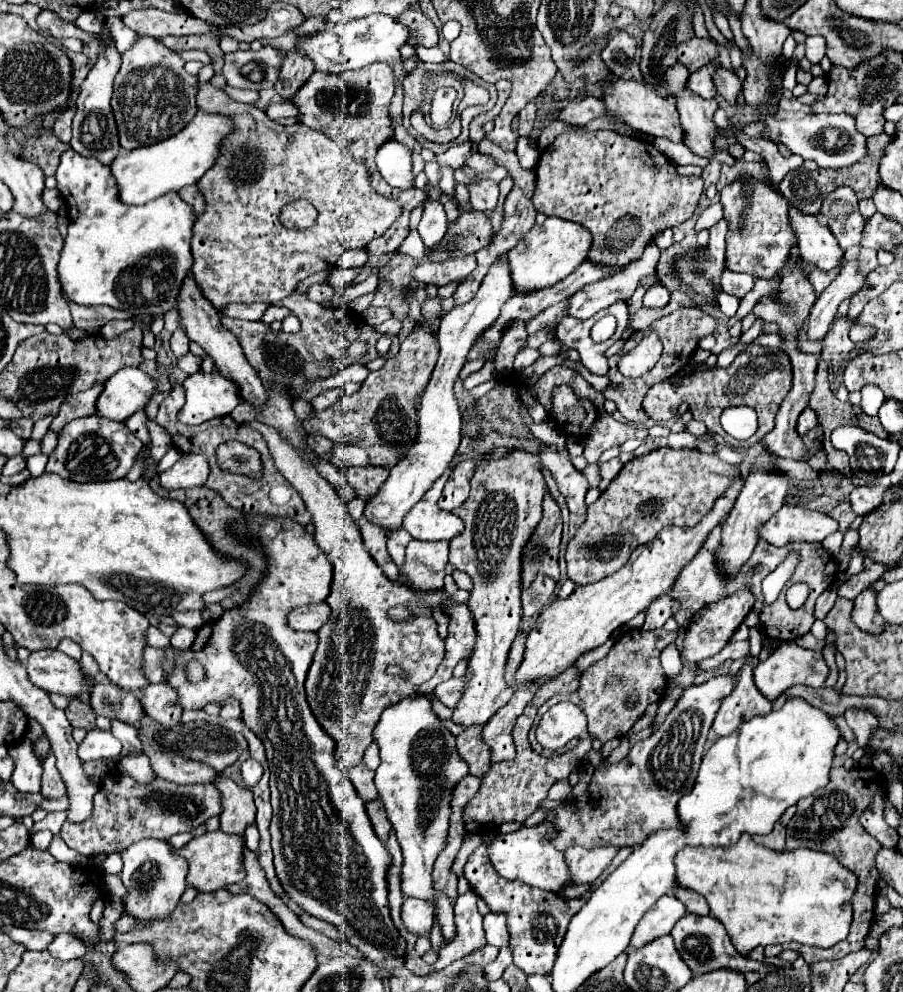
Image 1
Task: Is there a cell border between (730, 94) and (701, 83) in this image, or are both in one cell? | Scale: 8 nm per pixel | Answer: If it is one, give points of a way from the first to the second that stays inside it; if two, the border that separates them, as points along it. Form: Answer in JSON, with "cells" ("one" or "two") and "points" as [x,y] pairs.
{"cells":"two","points":[[718,93],[717,89],[715,88],[715,85],[713,84],[711,75],[712,73],[714,73],[714,69],[719,65]]}

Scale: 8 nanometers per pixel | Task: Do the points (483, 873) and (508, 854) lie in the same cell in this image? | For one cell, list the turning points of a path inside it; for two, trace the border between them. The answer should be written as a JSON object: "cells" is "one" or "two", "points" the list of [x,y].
{"cells":"two","points":[[485,845],[490,865],[506,881],[519,881],[542,891],[559,893]]}

